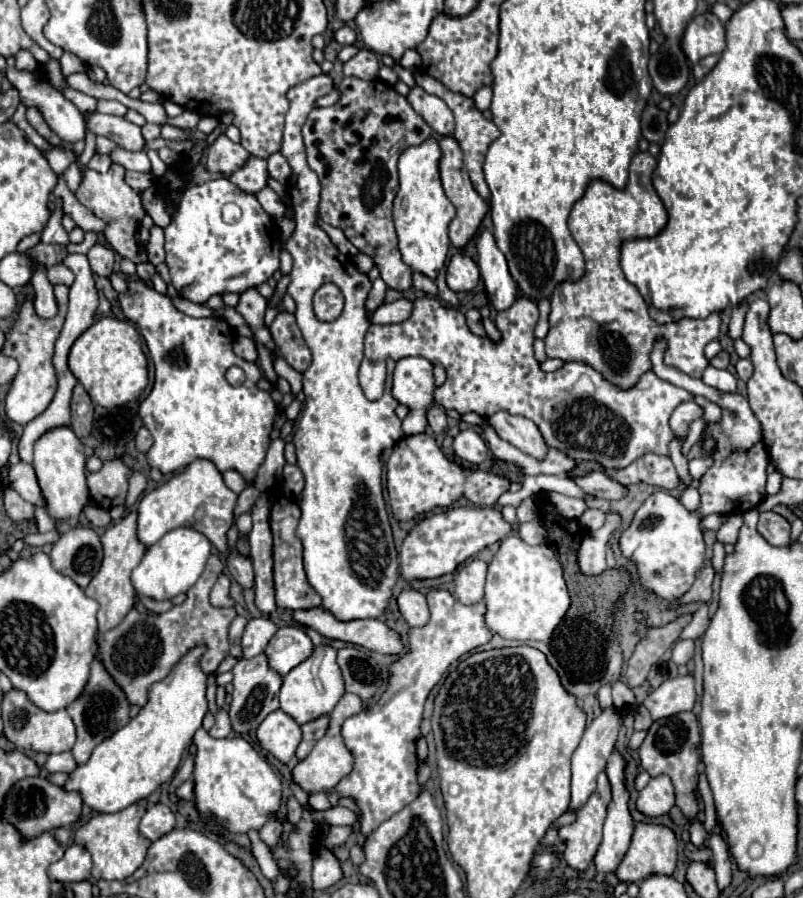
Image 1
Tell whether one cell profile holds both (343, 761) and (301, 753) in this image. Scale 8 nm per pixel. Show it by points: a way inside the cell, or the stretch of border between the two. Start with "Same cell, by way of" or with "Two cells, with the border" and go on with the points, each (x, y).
Two cells, with the border (300, 761), (308, 757), (312, 748), (318, 743), (318, 740), (321, 740), (328, 731), (328, 716)

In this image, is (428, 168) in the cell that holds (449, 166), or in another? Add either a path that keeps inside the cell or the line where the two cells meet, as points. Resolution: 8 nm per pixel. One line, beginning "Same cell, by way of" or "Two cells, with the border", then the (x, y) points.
Two cells, with the border (439, 137), (438, 144), (442, 151), (439, 163), (442, 186), (448, 200), (456, 207), (457, 212), (456, 217), (449, 225), (451, 244)

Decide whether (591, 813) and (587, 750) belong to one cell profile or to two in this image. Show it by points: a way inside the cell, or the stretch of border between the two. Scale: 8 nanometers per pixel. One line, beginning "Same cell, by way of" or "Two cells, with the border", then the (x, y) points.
Two cells, with the border (577, 813), (596, 791), (598, 776), (605, 771)

